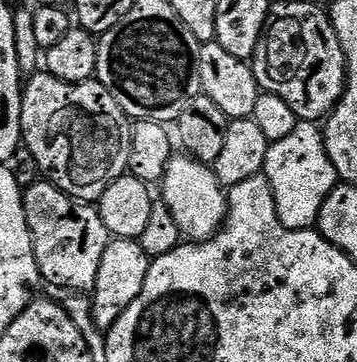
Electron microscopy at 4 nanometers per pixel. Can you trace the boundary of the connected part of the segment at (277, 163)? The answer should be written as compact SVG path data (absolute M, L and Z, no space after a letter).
M299 122L295 126L295 130L291 130L291 134L287 134L287 138L279 138L270 143L263 175L269 179L269 189L274 192L279 222L283 222L283 226L291 230L312 229L319 218L319 210L323 206L323 202L327 202L331 190L336 188L339 183L335 166L325 149L322 129L313 122Z

